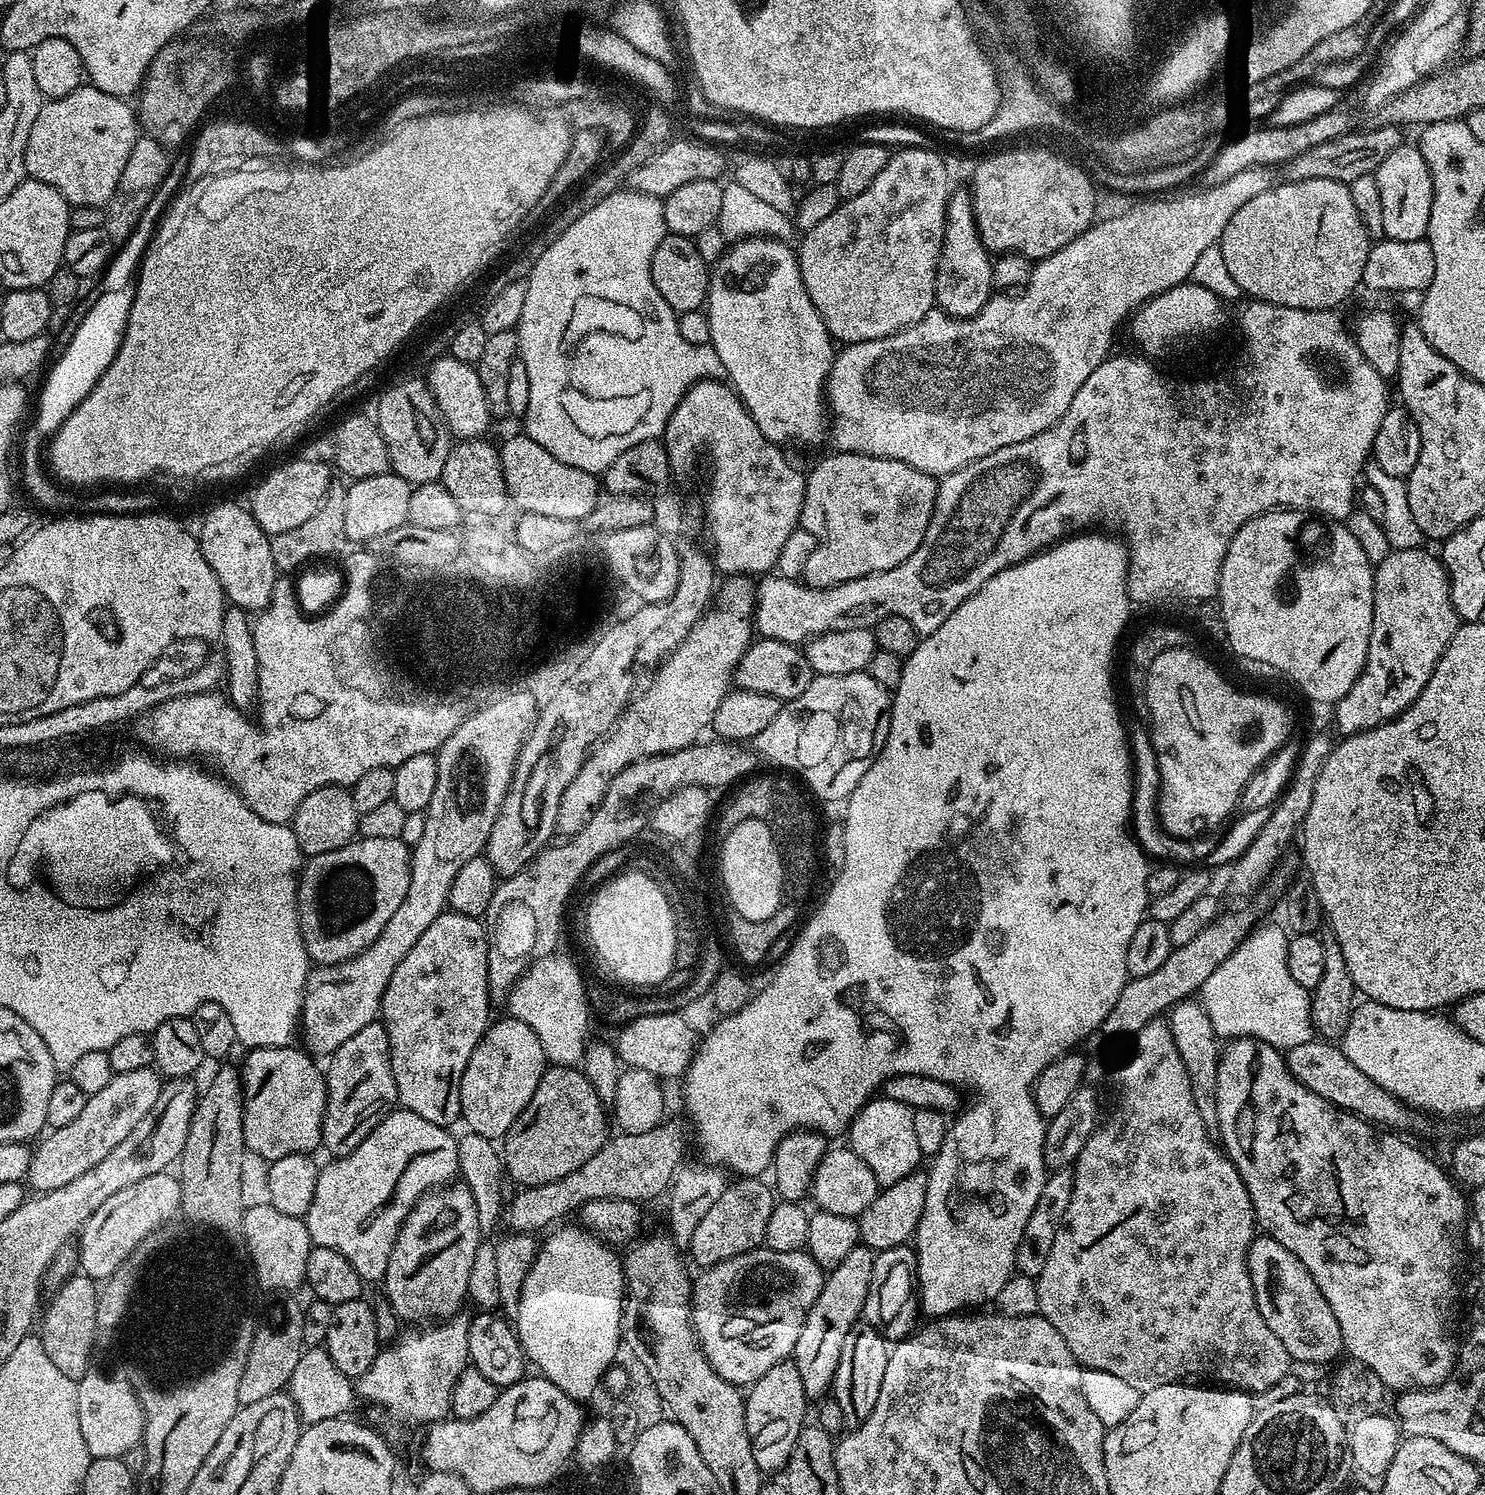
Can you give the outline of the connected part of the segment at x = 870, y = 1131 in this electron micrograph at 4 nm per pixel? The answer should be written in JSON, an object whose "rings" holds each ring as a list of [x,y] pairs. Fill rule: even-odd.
{"rings":[[[883,1098],[869,1100],[848,1125],[846,1139],[847,1147],[858,1154],[866,1166],[870,1166],[880,1188],[894,1186],[894,1182],[899,1182],[901,1178],[906,1178],[906,1174],[921,1167],[922,1157],[914,1135],[914,1111],[902,1106],[902,1102]]]}

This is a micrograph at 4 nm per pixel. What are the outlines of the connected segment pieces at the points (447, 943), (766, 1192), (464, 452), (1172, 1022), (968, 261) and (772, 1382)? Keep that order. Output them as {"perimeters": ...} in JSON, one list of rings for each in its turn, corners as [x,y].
{"perimeters":[[[[445,910],[414,942],[410,954],[398,962],[380,1003],[380,1016],[390,1042],[396,1099],[407,1111],[443,1128],[461,1119],[460,1079],[490,1023],[488,1004],[487,931],[477,917]]],[[[740,1178],[735,1181],[737,1184],[729,1183],[714,1206],[703,1216],[690,1247],[692,1260],[700,1264],[701,1269],[712,1268],[718,1262],[752,1252],[764,1244],[766,1222],[778,1200],[773,1189],[762,1181],[760,1178]]],[[[477,438],[453,443],[440,480],[444,488],[450,490],[450,494],[454,494],[465,513],[496,518],[499,517],[499,512],[510,508],[510,497],[506,478],[502,474],[502,462],[497,445],[487,444],[486,441],[487,439]]],[[[1199,999],[1177,1001],[1167,1013],[1166,1019],[1170,1026],[1170,1034],[1174,1034],[1174,1046],[1178,1046],[1178,1054],[1182,1057],[1182,1066],[1186,1066],[1186,1074],[1190,1078],[1190,1094],[1194,1094],[1194,1106],[1198,1106],[1202,1126],[1206,1126],[1209,1130],[1216,1130],[1218,1129],[1216,1078],[1222,1051],[1221,1041]]],[[[953,191],[948,197],[942,254],[938,258],[936,271],[936,308],[959,320],[978,314],[978,310],[982,310],[994,294],[992,262],[993,257],[978,234],[971,195],[967,191]]],[[[790,1358],[772,1366],[749,1387],[745,1395],[744,1421],[747,1437],[750,1438],[751,1454],[762,1474],[779,1473],[787,1467],[798,1434],[806,1424],[806,1403],[808,1397],[802,1386],[802,1376],[795,1361]]]]}

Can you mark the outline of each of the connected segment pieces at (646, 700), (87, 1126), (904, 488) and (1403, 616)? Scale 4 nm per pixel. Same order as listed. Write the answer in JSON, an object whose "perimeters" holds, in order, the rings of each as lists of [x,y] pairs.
{"perimeters":[[[[732,574],[725,580],[728,581],[719,585],[714,606],[709,607],[687,638],[655,669],[648,689],[629,703],[616,727],[589,752],[576,777],[565,786],[557,812],[556,826],[561,833],[574,833],[588,821],[593,808],[602,802],[614,774],[645,756],[682,750],[697,743],[700,731],[711,725],[714,710],[718,710],[722,698],[730,691],[742,654],[746,654],[754,640],[753,581],[748,581],[751,579],[744,574]]],[[[155,1067],[130,1070],[130,1074],[115,1073],[103,1090],[88,1098],[86,1106],[82,1106],[82,1114],[78,1114],[74,1122],[51,1129],[35,1145],[26,1177],[27,1187],[36,1194],[58,1190],[58,1186],[74,1182],[74,1178],[86,1174],[86,1170],[94,1170],[142,1118],[153,1115],[152,1107],[160,1104],[161,1087],[162,1077]]],[[[833,451],[831,455],[826,457],[825,460],[818,461],[813,466],[812,473],[810,471],[807,473],[804,482],[804,501],[802,502],[799,527],[801,529],[805,528],[816,539],[816,549],[804,560],[804,576],[802,575],[802,580],[803,583],[810,584],[813,588],[833,588],[842,582],[850,582],[854,578],[862,578],[875,572],[885,572],[902,562],[906,562],[906,558],[910,558],[910,554],[914,554],[914,550],[918,550],[918,546],[926,534],[926,526],[930,526],[930,518],[934,510],[936,489],[938,487],[937,477],[928,476],[922,470],[914,470],[914,466],[910,466],[906,462],[898,462],[890,458],[867,456],[857,452]]],[[[1423,547],[1389,551],[1387,558],[1374,568],[1374,618],[1370,630],[1370,646],[1364,669],[1358,674],[1354,686],[1334,705],[1336,711],[1335,731],[1341,737],[1353,736],[1385,724],[1401,716],[1422,694],[1430,674],[1434,674],[1436,663],[1446,650],[1450,638],[1454,638],[1462,621],[1454,610],[1450,598],[1448,573],[1435,555],[1424,552]]]]}

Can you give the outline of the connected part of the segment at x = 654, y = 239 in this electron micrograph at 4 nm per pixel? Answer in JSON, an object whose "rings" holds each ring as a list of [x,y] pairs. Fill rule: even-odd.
{"rings":[[[617,190],[612,192],[594,210],[586,210],[582,218],[578,218],[532,264],[532,271],[526,277],[526,306],[522,306],[522,318],[518,325],[520,350],[518,358],[526,362],[526,374],[530,378],[530,402],[526,406],[522,417],[523,435],[530,437],[542,450],[550,450],[558,462],[566,462],[566,466],[578,466],[578,470],[586,470],[602,474],[622,454],[622,450],[630,450],[630,446],[638,446],[638,442],[655,440],[664,431],[664,424],[678,402],[695,386],[699,380],[715,380],[724,376],[724,367],[718,354],[711,344],[691,344],[678,334],[677,313],[658,294],[658,286],[652,281],[652,259],[654,250],[658,250],[658,242],[668,232],[664,221],[664,201],[659,196],[642,194],[631,190]]]}

